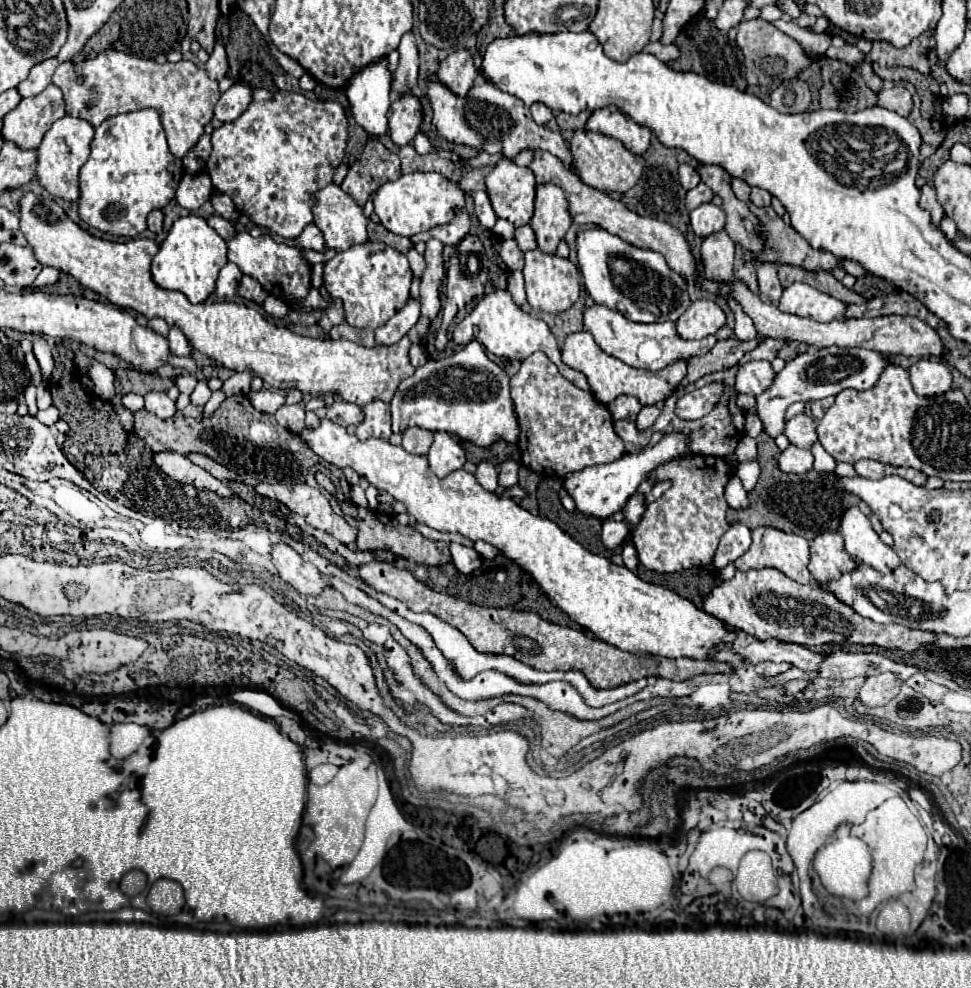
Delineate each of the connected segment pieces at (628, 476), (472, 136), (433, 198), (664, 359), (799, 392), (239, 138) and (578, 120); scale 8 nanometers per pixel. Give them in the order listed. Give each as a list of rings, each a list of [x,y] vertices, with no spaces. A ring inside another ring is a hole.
[[[668,433],[662,437],[660,443],[656,443],[654,447],[646,447],[636,455],[624,455],[618,461],[612,461],[608,465],[592,465],[574,473],[566,473],[566,477],[562,479],[564,489],[568,491],[568,495],[576,501],[578,511],[582,511],[584,515],[592,515],[598,519],[606,519],[610,517],[614,511],[622,509],[626,505],[626,501],[630,499],[630,495],[638,489],[638,485],[648,477],[648,473],[652,469],[656,469],[662,463],[668,463],[674,457],[682,457],[688,455],[688,437],[682,433]]]
[[[434,79],[428,87],[428,99],[434,111],[432,123],[436,125],[438,135],[450,143],[470,145],[486,153],[500,153],[504,157],[514,157],[522,149],[544,149],[560,157],[566,165],[572,165],[572,155],[564,145],[560,133],[536,125],[530,115],[530,109],[526,109],[518,97],[500,91],[496,85],[484,79],[476,81],[476,87],[468,91],[468,97],[454,95],[446,85]]]
[[[410,173],[402,175],[392,183],[384,183],[374,193],[374,211],[378,213],[382,225],[404,237],[412,237],[422,231],[430,231],[438,225],[446,225],[454,219],[458,211],[464,209],[466,195],[458,183],[446,179],[440,173]]]
[[[592,305],[586,307],[584,311],[584,327],[590,331],[600,345],[602,351],[608,355],[618,357],[620,361],[628,363],[630,367],[636,369],[646,369],[646,371],[660,371],[680,359],[690,359],[694,355],[704,355],[716,345],[716,337],[706,337],[700,341],[688,341],[682,339],[676,331],[676,323],[652,323],[652,325],[642,325],[642,323],[632,323],[628,321],[622,313],[612,311],[604,305]]]
[[[832,345],[826,349],[816,349],[816,351],[798,355],[796,359],[788,361],[786,367],[776,375],[772,387],[756,397],[758,417],[764,423],[764,431],[772,439],[776,439],[784,431],[786,407],[792,405],[794,401],[816,401],[816,399],[824,399],[828,395],[838,395],[844,389],[866,391],[866,389],[874,387],[882,369],[886,369],[886,365],[890,365],[886,355],[882,355],[878,351],[870,351],[870,349],[860,349],[860,347]]]
[[[256,89],[250,107],[236,121],[214,129],[212,153],[206,161],[206,169],[212,185],[228,195],[242,215],[284,239],[296,239],[306,225],[314,223],[314,193],[332,183],[334,171],[344,159],[346,139],[348,119],[342,105],[334,101],[312,101],[300,93]]]
[[[582,111],[578,115],[568,115],[568,113],[556,113],[556,121],[560,125],[560,129],[582,129],[584,123],[588,121],[590,111]]]

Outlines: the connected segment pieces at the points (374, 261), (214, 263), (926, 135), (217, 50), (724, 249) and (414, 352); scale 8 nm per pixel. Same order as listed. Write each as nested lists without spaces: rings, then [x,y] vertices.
[[[378,241],[354,245],[348,251],[336,253],[324,265],[324,287],[334,299],[342,299],[346,321],[354,327],[366,327],[366,329],[382,327],[406,305],[410,297],[408,295],[410,283],[412,283],[412,271],[406,255]]]
[[[186,215],[180,217],[168,237],[160,245],[160,251],[152,259],[152,277],[158,287],[180,291],[190,303],[204,303],[210,293],[214,293],[220,269],[228,263],[226,241],[206,223],[204,217]]]
[[[907,82],[907,90],[912,97],[914,97],[914,109],[912,109],[912,113],[908,115],[908,121],[918,127],[924,143],[932,145],[934,149],[940,147],[940,143],[944,141],[944,135],[946,135],[946,125],[940,123],[940,121],[936,121],[936,119],[922,119],[920,113],[921,101],[918,99],[918,95],[916,95],[916,88]]]
[[[216,43],[208,63],[206,63],[206,71],[208,75],[214,79],[214,81],[220,81],[226,77],[226,71],[228,71],[228,61],[226,61],[226,51],[224,51],[224,45]]]
[[[726,231],[708,235],[702,241],[700,255],[702,255],[702,263],[704,263],[702,275],[706,279],[718,281],[718,283],[726,283],[726,281],[734,279],[734,273],[732,273],[734,241],[728,237]]]
[[[412,345],[410,347],[410,361],[414,367],[422,367],[426,361],[428,361],[428,355],[426,355],[426,349],[422,345]]]

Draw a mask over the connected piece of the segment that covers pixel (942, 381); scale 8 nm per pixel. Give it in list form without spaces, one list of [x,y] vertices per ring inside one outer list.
[[[920,359],[908,371],[910,371],[912,387],[920,397],[942,395],[950,389],[952,375],[950,375],[950,369],[942,361]]]

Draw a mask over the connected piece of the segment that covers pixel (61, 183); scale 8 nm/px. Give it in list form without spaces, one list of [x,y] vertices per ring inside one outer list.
[[[62,117],[52,123],[52,127],[46,131],[40,147],[38,147],[38,181],[40,185],[54,197],[60,197],[64,201],[78,201],[80,187],[78,187],[78,171],[88,161],[90,155],[90,143],[94,139],[94,127],[76,117]]]

